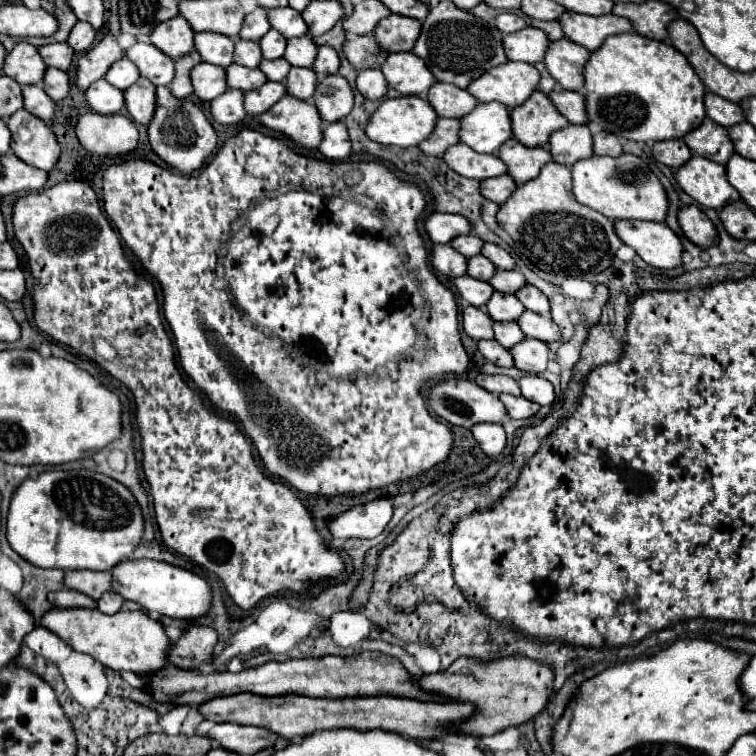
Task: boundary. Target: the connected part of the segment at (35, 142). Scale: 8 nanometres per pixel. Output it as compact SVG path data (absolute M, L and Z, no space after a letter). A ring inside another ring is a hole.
M19 109L9 117L7 125L13 133L11 149L19 159L45 171L51 171L57 165L61 145L45 121L33 117L25 109Z

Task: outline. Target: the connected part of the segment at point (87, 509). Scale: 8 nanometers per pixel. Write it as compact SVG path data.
M43 471L35 479L27 477L15 491L7 515L7 539L11 547L29 563L43 569L89 569L111 571L117 563L131 557L145 533L143 513L133 493L117 479L89 471Z

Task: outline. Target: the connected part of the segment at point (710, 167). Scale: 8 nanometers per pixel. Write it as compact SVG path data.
M693 155L675 173L677 183L703 207L721 209L723 205L737 201L741 195L725 179L725 165L717 165L705 157Z

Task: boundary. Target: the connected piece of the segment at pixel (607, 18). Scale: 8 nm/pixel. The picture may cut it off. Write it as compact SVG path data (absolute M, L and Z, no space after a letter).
M567 11L567 13L563 13L563 17L559 21L563 25L565 35L573 43L579 43L579 45L587 47L589 51L599 49L601 43L609 35L633 31L633 23L627 17L617 17L613 13L593 17L593 15L581 15L581 13Z

